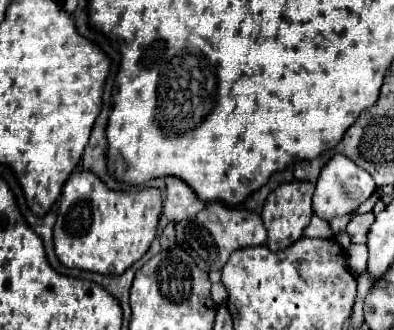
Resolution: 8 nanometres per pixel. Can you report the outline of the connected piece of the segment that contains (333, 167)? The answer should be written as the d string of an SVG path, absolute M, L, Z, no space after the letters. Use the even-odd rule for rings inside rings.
M336 154L320 172L318 182L316 182L316 192L312 198L312 208L316 212L316 216L324 218L324 220L332 220L336 216L344 216L350 214L352 210L356 210L364 200L368 200L376 190L374 178L366 172L360 170L348 156L344 154Z

